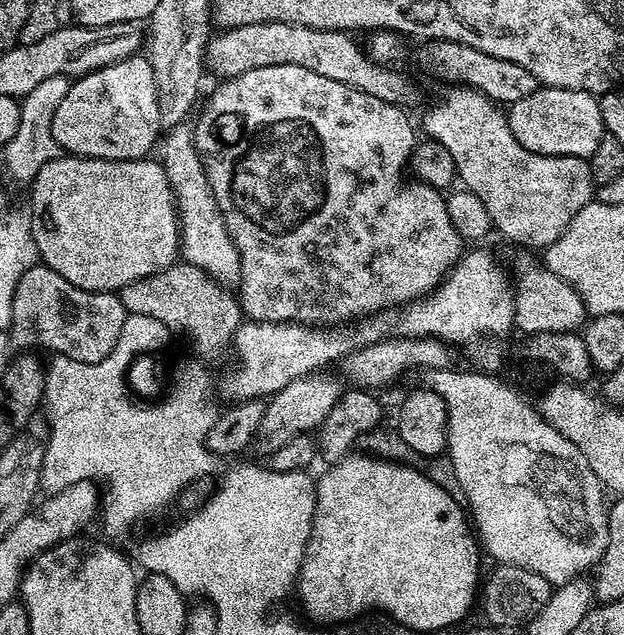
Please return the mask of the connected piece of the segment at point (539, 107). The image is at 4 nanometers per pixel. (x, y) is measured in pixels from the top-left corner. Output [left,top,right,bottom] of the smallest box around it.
[505,86,605,160]

